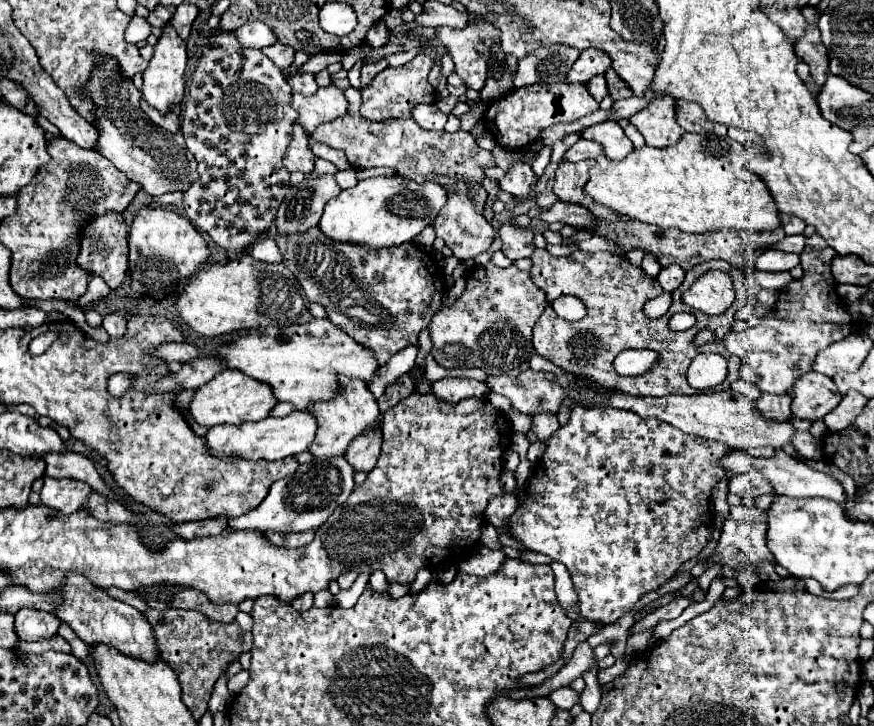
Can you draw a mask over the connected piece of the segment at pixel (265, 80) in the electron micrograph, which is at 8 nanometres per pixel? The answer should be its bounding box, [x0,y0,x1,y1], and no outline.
[180,30,298,250]

